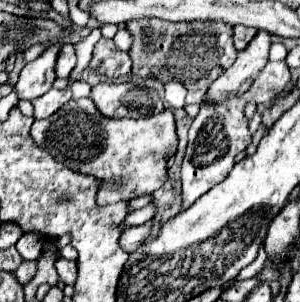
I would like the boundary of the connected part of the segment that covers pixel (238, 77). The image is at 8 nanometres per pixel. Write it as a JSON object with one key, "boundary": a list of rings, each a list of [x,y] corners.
{"boundary":[[[258,32],[252,44],[246,50],[238,52],[234,66],[230,66],[218,80],[212,82],[212,86],[206,92],[206,100],[222,102],[228,94],[240,96],[242,92],[246,92],[268,62],[270,40],[272,36],[268,32]]]}

